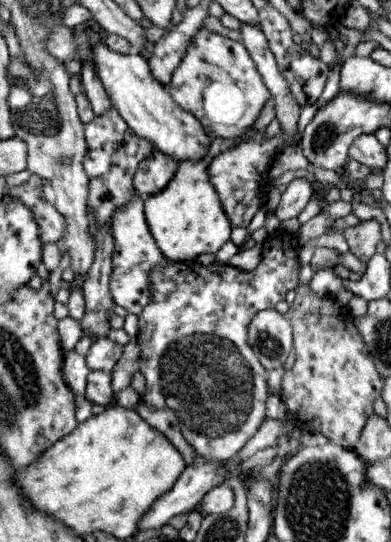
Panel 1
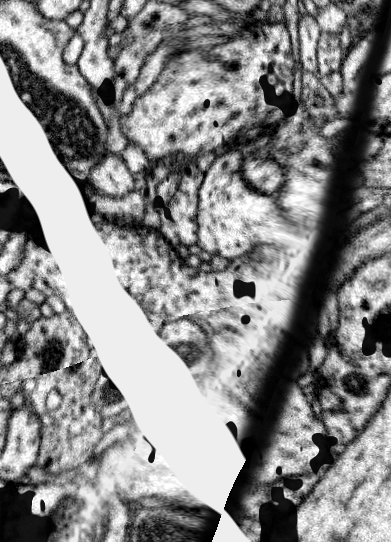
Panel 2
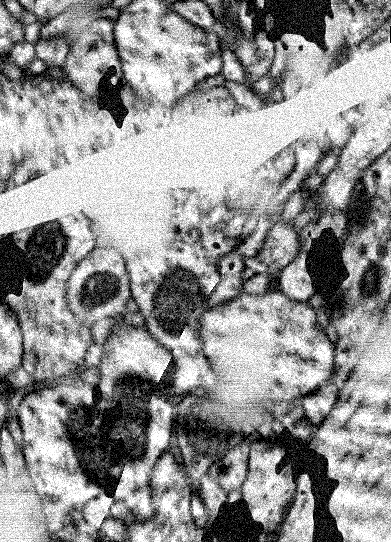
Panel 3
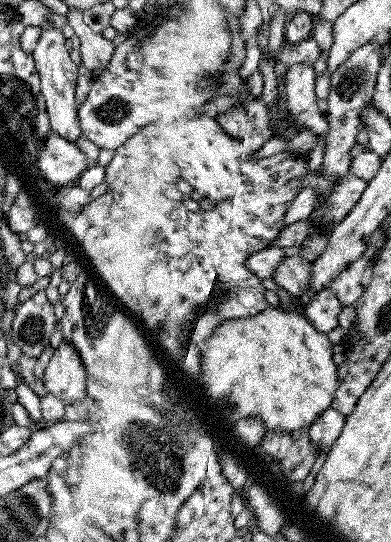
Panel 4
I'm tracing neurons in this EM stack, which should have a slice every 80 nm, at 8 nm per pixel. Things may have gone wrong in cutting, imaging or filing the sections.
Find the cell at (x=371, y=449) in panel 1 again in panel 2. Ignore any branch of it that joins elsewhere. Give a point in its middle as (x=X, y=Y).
(x=22, y=444)

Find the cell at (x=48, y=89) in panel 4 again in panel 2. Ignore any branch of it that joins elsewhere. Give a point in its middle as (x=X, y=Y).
(x=94, y=63)

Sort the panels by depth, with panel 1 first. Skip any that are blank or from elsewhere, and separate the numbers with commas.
1, 2, 3, 4

